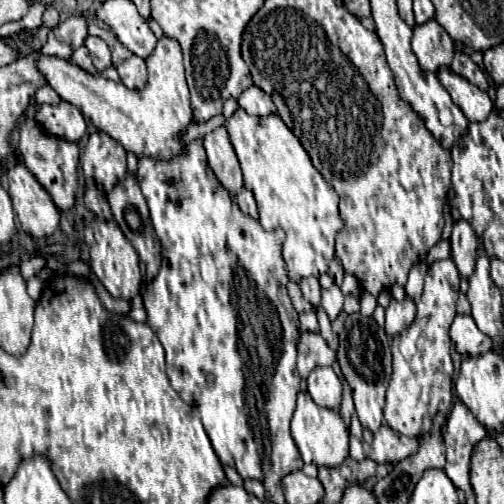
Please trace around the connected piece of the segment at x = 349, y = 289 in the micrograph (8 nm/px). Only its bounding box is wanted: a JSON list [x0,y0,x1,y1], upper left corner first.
[340,275,362,295]

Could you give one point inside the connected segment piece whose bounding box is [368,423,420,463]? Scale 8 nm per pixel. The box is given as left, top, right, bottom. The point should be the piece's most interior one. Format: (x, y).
(388, 444)

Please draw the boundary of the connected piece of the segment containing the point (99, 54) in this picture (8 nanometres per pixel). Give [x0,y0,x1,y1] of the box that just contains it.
[84,35,112,71]

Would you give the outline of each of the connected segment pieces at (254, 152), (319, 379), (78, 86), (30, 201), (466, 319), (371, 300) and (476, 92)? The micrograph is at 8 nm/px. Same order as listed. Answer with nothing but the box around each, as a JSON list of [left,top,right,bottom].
[[224,109,342,283],[308,367,342,411],[38,37,192,159],[6,163,60,239],[448,315,494,357],[360,293,376,317],[438,67,494,123]]

